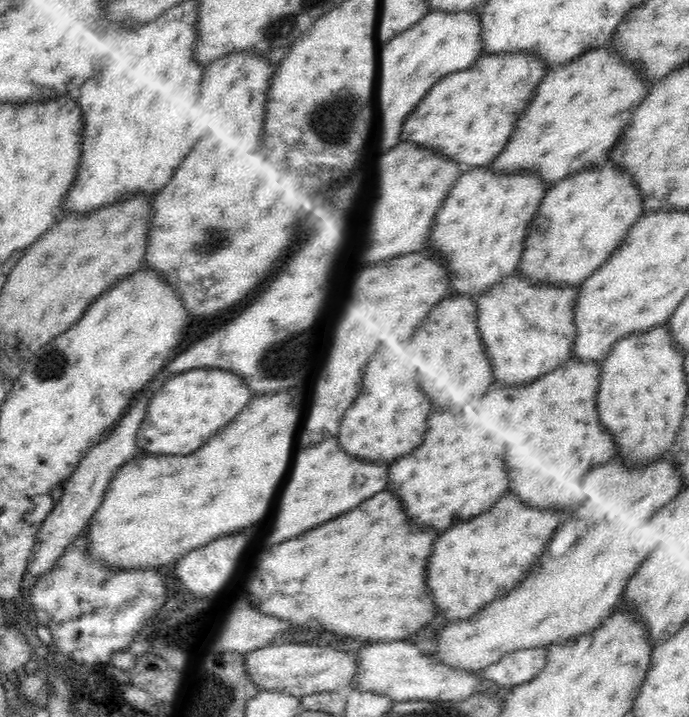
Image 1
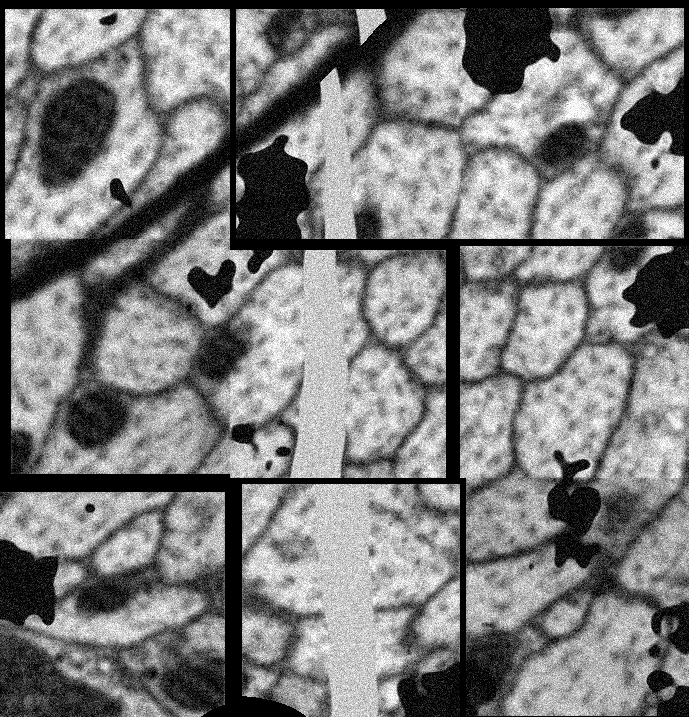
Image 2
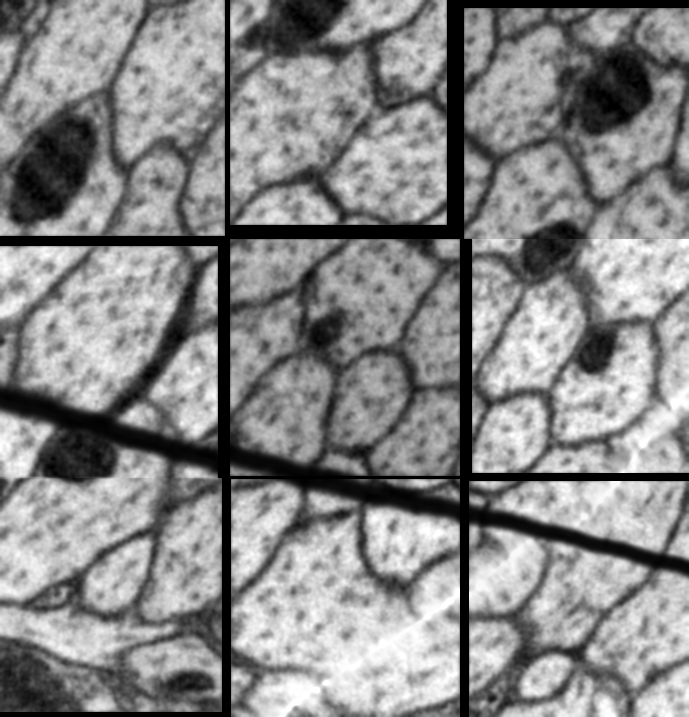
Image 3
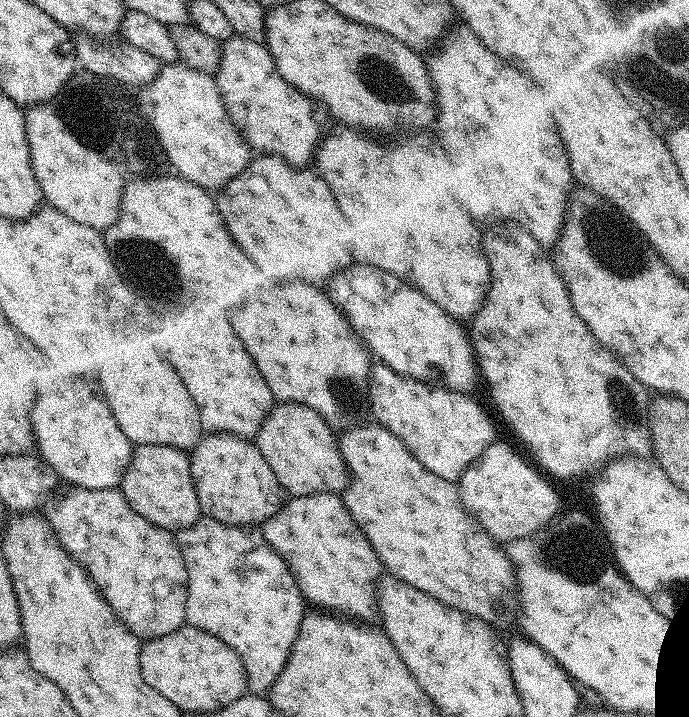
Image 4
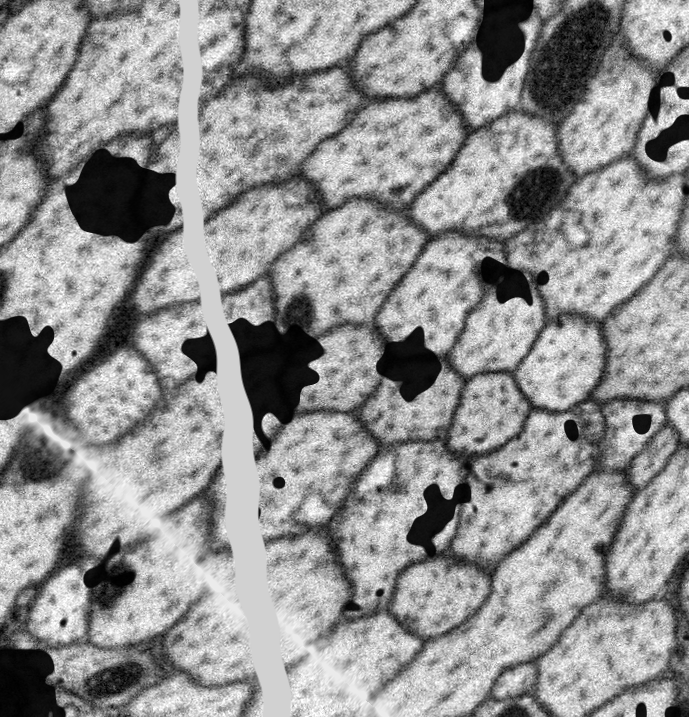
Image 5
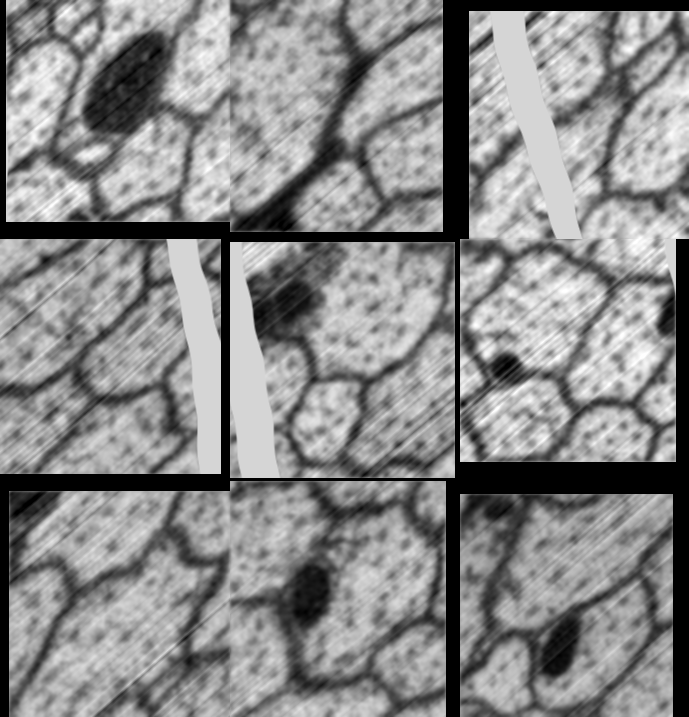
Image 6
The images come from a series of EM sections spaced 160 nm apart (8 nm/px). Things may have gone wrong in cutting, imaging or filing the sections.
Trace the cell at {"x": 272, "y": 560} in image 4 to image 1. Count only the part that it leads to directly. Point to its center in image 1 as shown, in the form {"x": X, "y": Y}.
{"x": 458, "y": 474}

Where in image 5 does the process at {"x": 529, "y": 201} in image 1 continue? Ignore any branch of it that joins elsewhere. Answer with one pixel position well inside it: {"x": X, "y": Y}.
{"x": 454, "y": 274}

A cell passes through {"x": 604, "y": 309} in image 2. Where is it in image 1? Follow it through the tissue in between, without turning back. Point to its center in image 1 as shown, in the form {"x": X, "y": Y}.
{"x": 667, "y": 253}

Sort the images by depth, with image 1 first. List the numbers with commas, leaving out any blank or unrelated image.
1, 2, 3, 4, 5, 6

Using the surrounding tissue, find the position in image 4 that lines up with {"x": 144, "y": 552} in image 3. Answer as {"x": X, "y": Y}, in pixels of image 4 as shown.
{"x": 498, "y": 643}

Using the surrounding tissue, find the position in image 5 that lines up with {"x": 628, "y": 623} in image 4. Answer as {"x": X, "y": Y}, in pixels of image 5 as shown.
{"x": 1, "y": 516}

